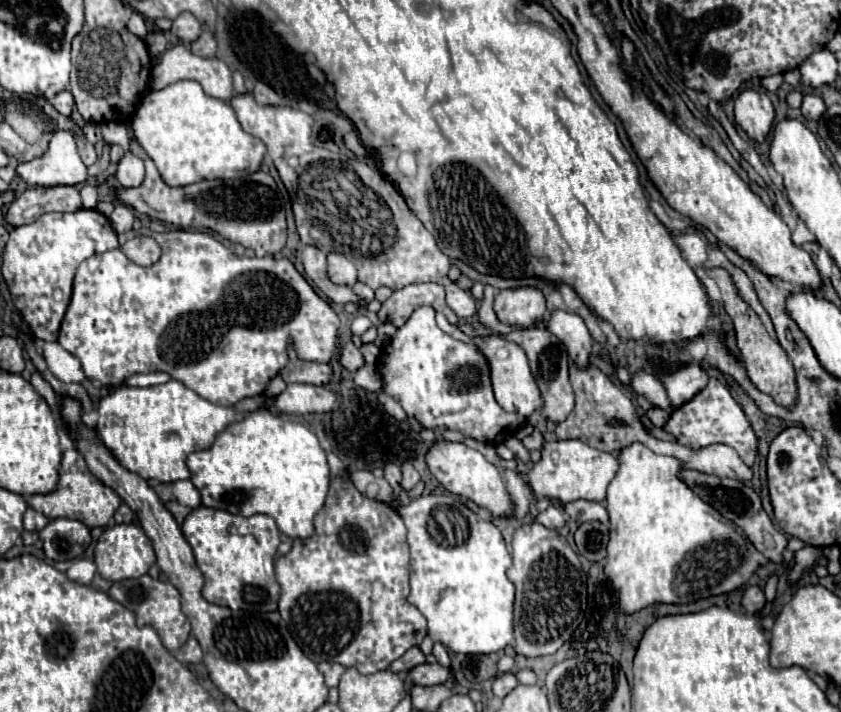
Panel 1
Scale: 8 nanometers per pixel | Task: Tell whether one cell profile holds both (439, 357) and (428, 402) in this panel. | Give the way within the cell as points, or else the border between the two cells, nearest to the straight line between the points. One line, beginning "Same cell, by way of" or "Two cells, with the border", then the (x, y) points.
Same cell, by way of (429, 401)

